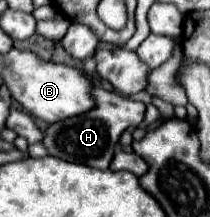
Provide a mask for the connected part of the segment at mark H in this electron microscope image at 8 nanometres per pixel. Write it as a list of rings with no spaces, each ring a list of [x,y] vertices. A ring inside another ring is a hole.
[[[95,88],[93,96],[97,102],[95,110],[91,110],[83,116],[75,116],[75,118],[51,124],[45,132],[43,144],[47,146],[51,156],[63,158],[67,162],[77,162],[77,164],[93,166],[99,170],[107,170],[113,160],[113,152],[117,148],[121,132],[127,130],[129,126],[139,126],[143,122],[145,104],[131,100],[127,96],[121,96],[119,92],[109,92],[103,88]],[[63,142],[65,142],[65,146],[63,146]]]

